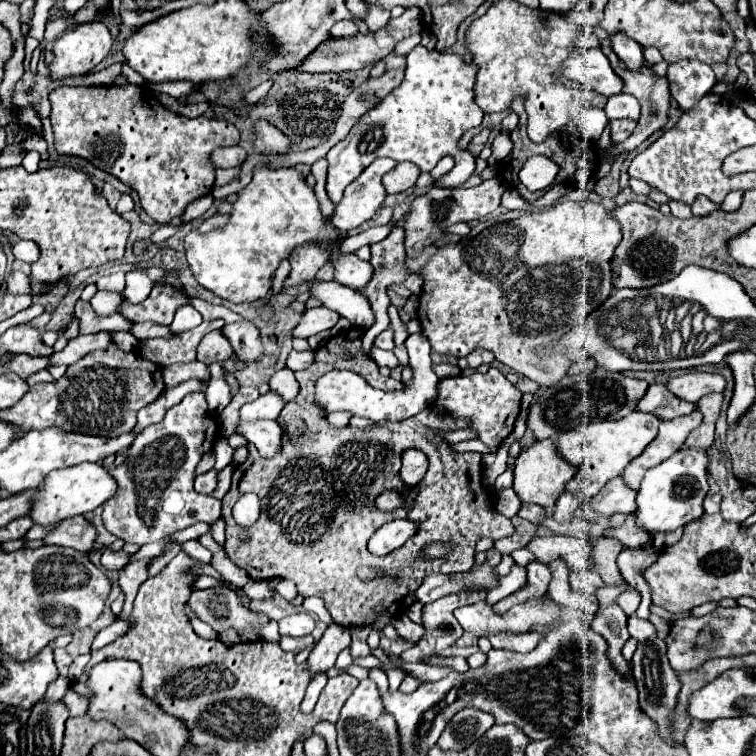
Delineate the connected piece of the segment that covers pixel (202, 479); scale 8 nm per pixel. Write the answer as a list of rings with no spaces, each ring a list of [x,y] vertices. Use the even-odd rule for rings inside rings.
[[[214,470],[200,474],[194,480],[194,490],[200,492],[200,494],[210,494],[214,490],[214,486],[216,486],[216,472]]]

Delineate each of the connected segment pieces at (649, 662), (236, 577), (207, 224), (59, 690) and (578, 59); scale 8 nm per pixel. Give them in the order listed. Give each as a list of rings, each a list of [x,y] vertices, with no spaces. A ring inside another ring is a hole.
[[[636,614],[628,616],[628,632],[630,632],[632,638],[638,638],[638,642],[640,642],[638,650],[634,652],[634,658],[632,658],[632,672],[634,672],[634,680],[636,680],[636,688],[638,688],[638,696],[640,696],[640,708],[658,724],[660,736],[668,744],[676,746],[676,742],[672,742],[672,738],[670,738],[670,720],[668,720],[668,716],[674,710],[676,696],[680,692],[680,680],[678,680],[678,674],[668,664],[666,644],[664,644],[664,640],[660,640],[656,636],[654,626],[648,620],[638,618]]]
[[[210,534],[202,536],[202,542],[206,544],[206,548],[213,554],[212,566],[221,573],[221,575],[232,584],[243,588],[248,583],[250,577],[245,570],[238,568],[229,558],[226,556],[226,552],[222,546],[218,546],[214,542],[214,538]]]
[[[215,214],[210,218],[204,219],[201,223],[201,225],[198,228],[198,231],[201,234],[206,234],[208,232],[211,232],[212,230],[216,230],[218,228],[221,228],[228,222],[230,218],[230,214],[225,215],[219,215]]]
[[[58,676],[56,682],[52,682],[52,686],[48,686],[46,700],[60,700],[64,696],[64,692],[68,690],[68,686],[70,686],[70,678]]]
[[[574,48],[564,60],[562,76],[602,96],[612,96],[622,90],[622,80],[610,68],[610,62],[600,48]]]

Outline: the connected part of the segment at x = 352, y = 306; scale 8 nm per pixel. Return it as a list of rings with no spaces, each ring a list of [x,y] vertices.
[[[334,280],[332,282],[316,282],[314,288],[310,290],[310,294],[314,298],[322,300],[322,304],[326,308],[348,318],[350,324],[356,328],[370,328],[374,324],[374,314],[372,314],[368,300],[360,292],[356,292],[348,286],[342,286]]]

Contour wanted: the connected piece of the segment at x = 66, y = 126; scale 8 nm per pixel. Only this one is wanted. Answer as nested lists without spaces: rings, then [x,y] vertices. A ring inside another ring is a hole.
[[[58,86],[50,92],[50,104],[56,150],[86,158],[134,188],[144,212],[158,224],[178,218],[192,200],[212,190],[210,154],[220,146],[236,146],[240,140],[234,124],[206,116],[190,120],[170,112],[146,86]]]

